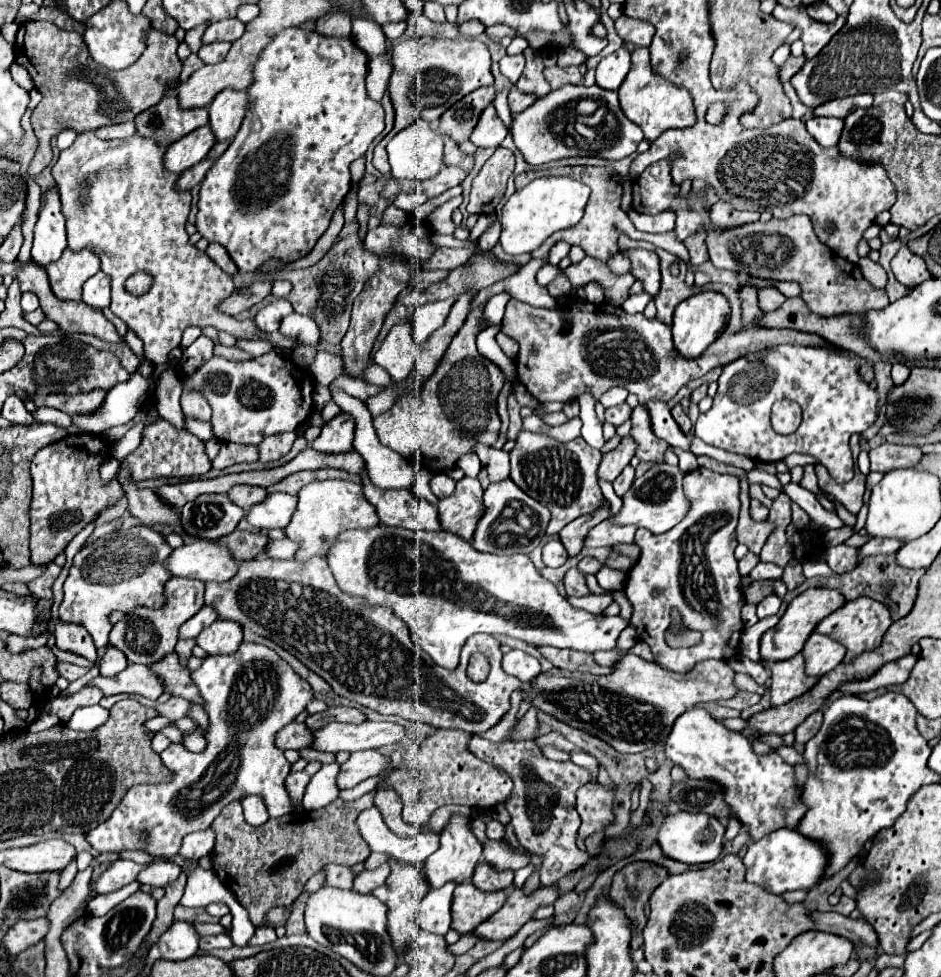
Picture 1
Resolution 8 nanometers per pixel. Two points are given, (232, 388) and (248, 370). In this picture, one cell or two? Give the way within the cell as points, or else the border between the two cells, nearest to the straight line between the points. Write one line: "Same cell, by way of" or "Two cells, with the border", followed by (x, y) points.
Same cell, by way of (238, 375)

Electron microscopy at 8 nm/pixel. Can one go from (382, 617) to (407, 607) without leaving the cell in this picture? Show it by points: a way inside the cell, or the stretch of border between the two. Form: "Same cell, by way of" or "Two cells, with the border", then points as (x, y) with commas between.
Two cells, with the border (338, 586), (347, 595), (362, 597), (369, 605), (392, 609), (392, 612), (408, 625), (412, 640), (420, 647), (420, 650), (423, 650), (430, 657)

